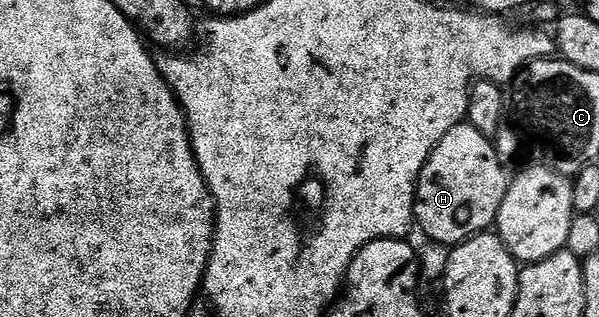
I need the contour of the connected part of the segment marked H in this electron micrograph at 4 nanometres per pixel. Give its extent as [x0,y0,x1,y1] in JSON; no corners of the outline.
[413,121,510,245]

